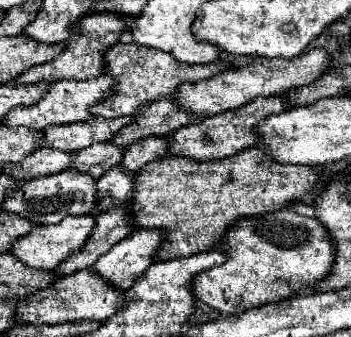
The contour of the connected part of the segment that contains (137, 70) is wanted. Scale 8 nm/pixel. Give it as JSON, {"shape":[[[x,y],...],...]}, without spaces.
{"shape":[[[135,42],[115,44],[105,54],[105,62],[107,62],[107,72],[119,82],[119,92],[115,92],[113,96],[109,96],[109,100],[91,108],[93,116],[103,116],[103,118],[135,116],[139,114],[141,106],[147,106],[149,102],[155,102],[161,98],[173,100],[183,82],[195,84],[231,68],[227,62],[221,62],[221,60],[211,64],[183,64],[183,62],[177,62],[171,54],[165,54],[161,50],[149,50],[147,46],[137,46]]]}

